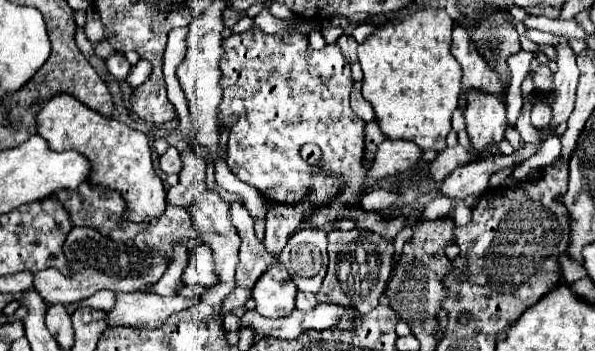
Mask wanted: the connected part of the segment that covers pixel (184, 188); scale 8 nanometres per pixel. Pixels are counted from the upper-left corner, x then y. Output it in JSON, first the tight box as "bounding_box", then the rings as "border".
{"bounding_box":[166,147,206,207],"border":[[[192,147],[180,149],[180,157],[182,157],[180,183],[168,189],[168,197],[166,199],[170,203],[178,205],[178,207],[186,207],[206,187],[204,185],[204,169],[206,169],[206,163],[194,153]]]}

